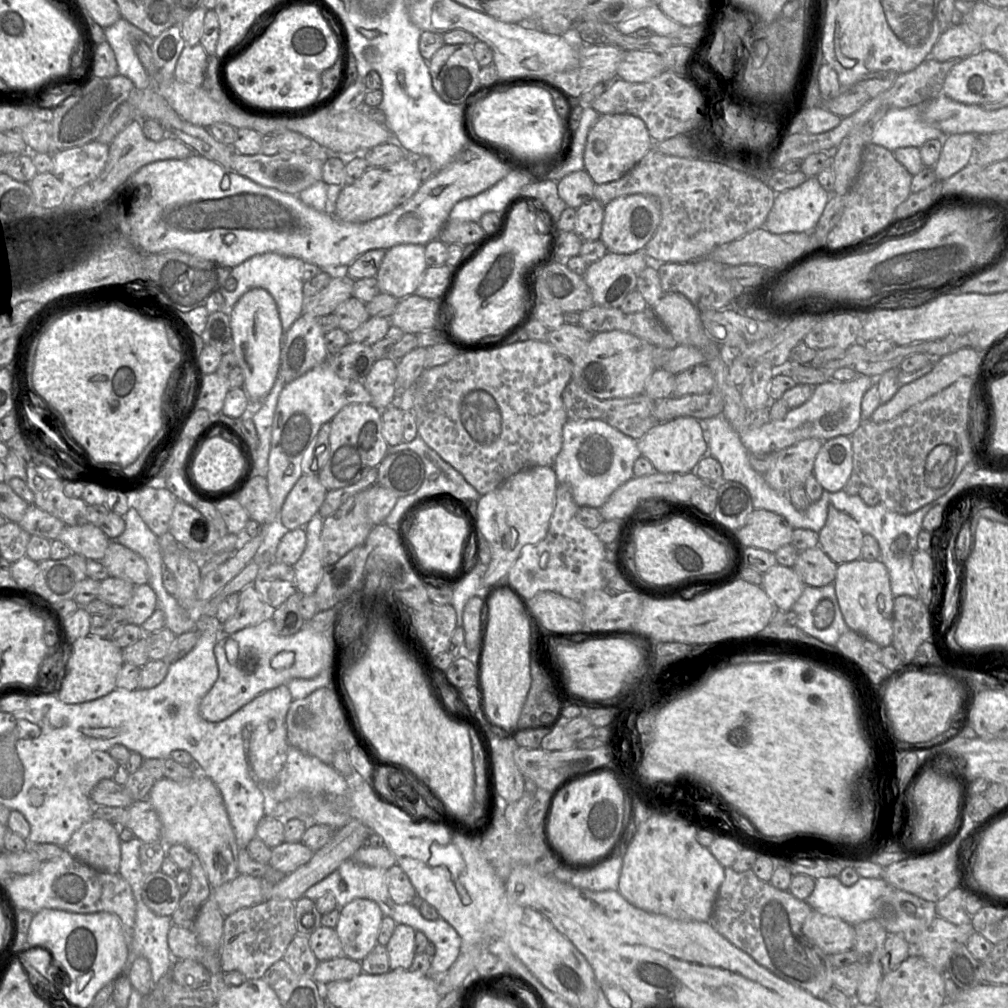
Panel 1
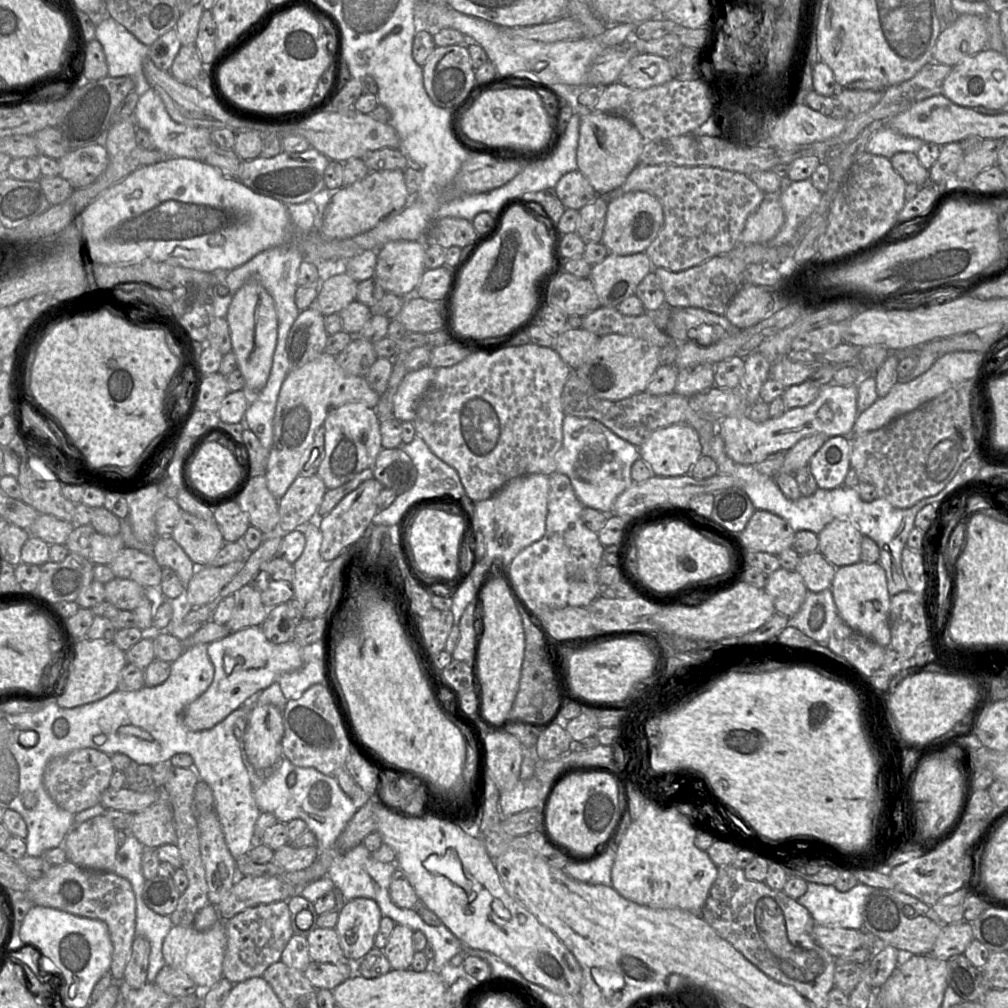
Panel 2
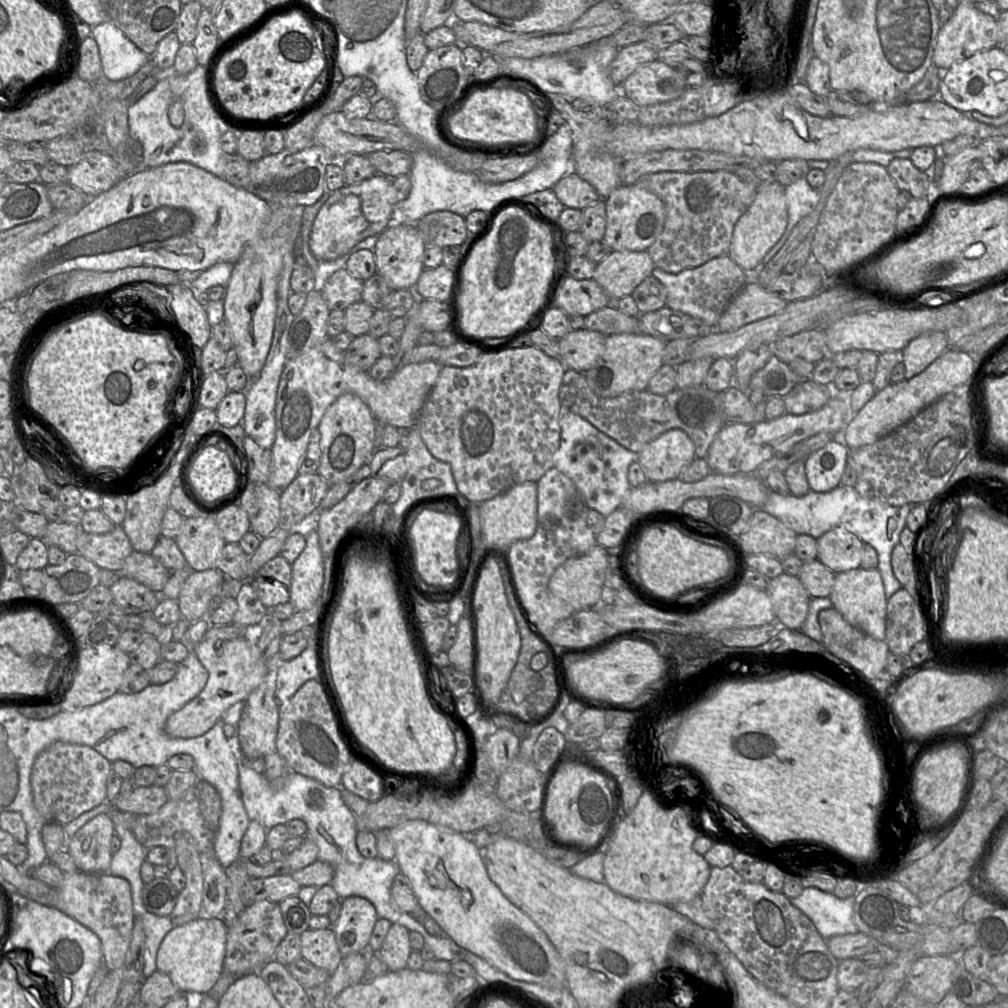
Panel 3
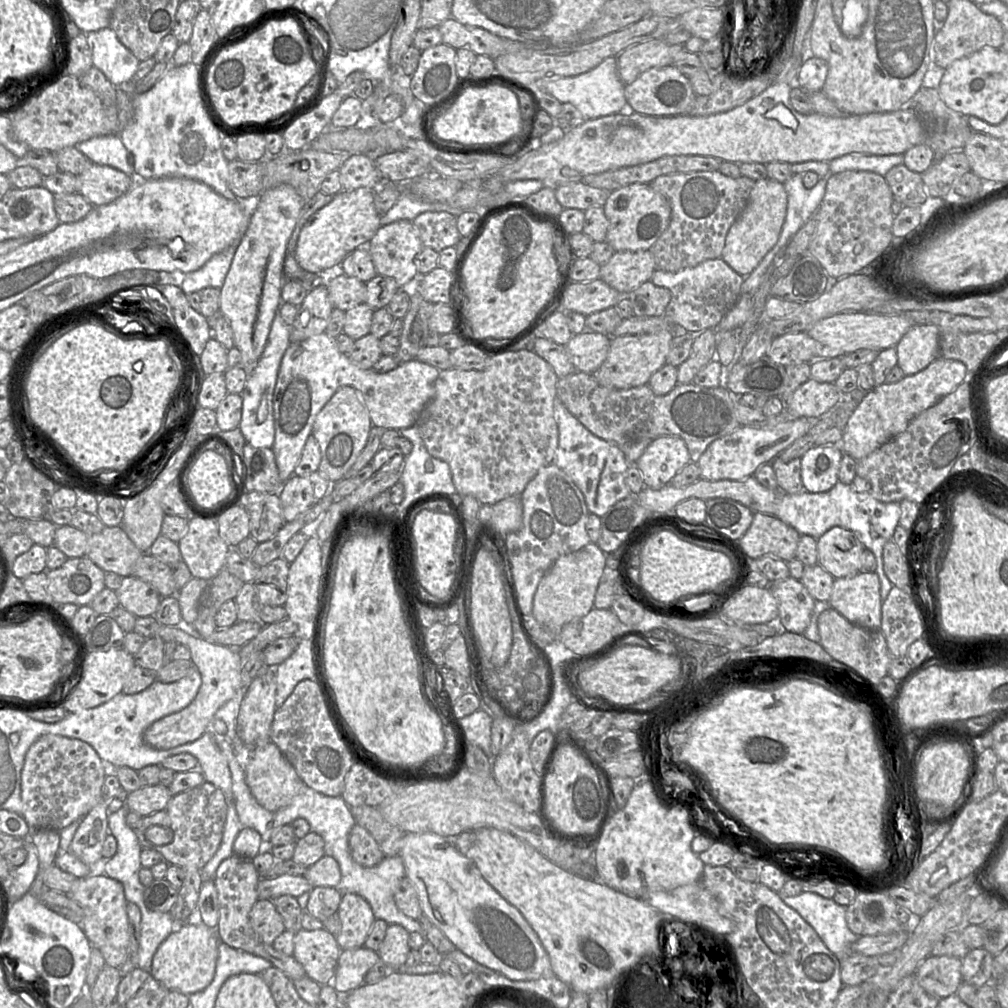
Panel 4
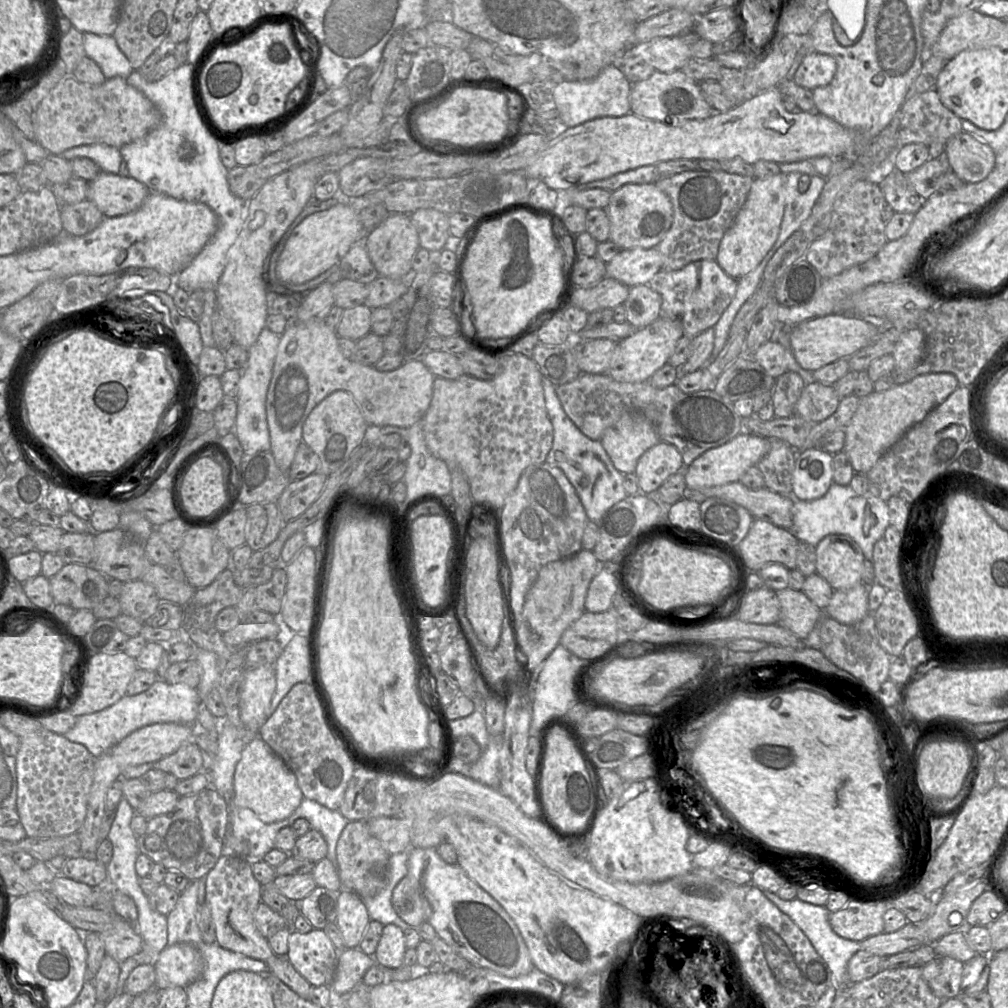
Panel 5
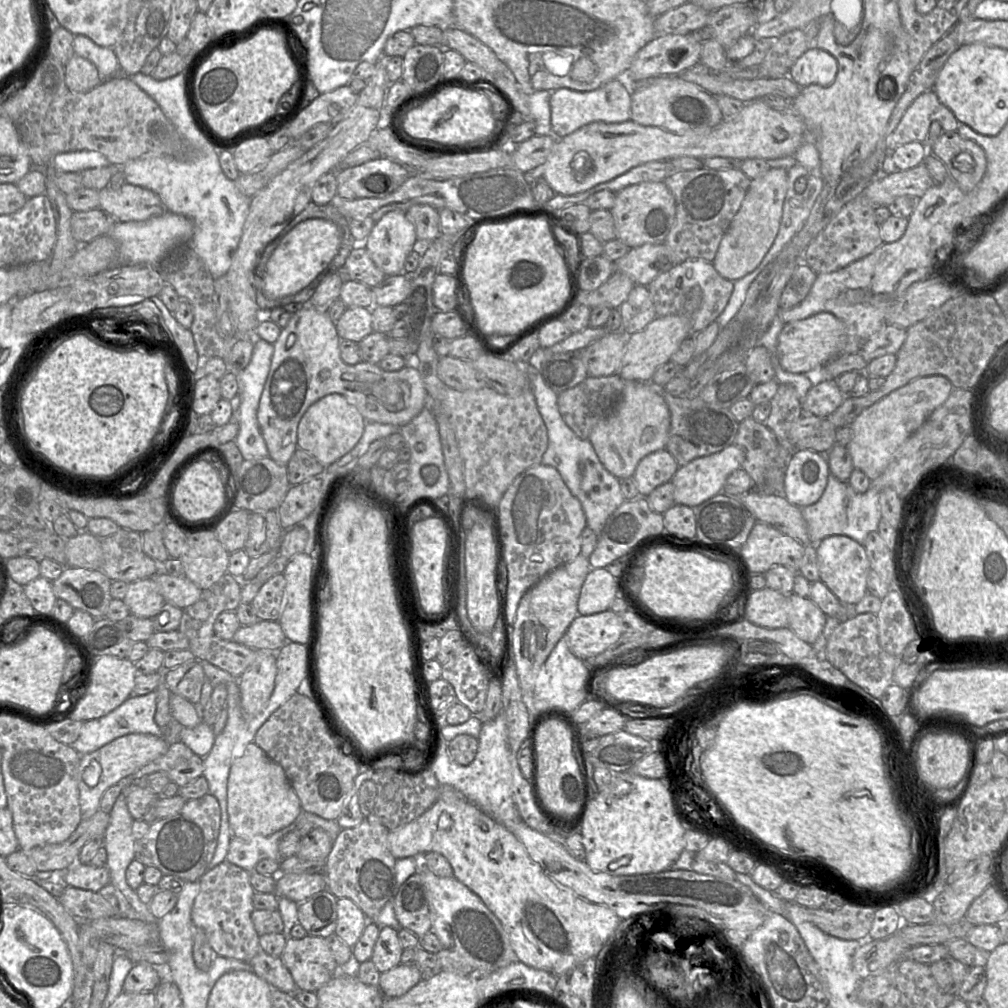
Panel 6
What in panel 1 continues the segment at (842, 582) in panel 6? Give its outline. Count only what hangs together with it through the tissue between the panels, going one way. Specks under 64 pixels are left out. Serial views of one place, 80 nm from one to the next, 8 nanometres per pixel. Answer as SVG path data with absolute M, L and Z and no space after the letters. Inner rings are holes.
M829 510L823 528L818 532L818 545L836 564L861 557L864 533L847 513Z

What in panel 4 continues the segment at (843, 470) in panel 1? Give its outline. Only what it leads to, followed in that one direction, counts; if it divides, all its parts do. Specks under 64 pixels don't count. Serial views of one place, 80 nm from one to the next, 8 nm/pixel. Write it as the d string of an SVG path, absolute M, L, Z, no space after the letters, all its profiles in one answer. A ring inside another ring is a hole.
M841 445L814 446L801 458L801 478L804 490L827 492L838 482L843 456Z

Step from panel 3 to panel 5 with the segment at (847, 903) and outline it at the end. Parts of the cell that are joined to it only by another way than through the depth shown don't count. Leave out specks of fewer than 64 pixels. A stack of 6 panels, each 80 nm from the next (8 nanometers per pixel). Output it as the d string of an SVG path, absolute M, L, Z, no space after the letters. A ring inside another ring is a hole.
M762 890L764 895L775 904L780 911L789 916L791 920L804 932L817 953L825 960L835 981L835 987L841 988L847 984L847 966L851 957L860 950L860 943L838 936L829 923L830 912L825 906L818 906L803 902L797 897L793 900L783 900L776 893Z

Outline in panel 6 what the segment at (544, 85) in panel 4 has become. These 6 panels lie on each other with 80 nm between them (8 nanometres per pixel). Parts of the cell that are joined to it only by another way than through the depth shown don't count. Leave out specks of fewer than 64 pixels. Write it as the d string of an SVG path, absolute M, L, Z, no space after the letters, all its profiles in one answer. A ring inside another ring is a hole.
M614 79L593 91L579 92L559 88L550 94L550 115L552 134L563 138L592 122L620 123L630 120L630 80Z

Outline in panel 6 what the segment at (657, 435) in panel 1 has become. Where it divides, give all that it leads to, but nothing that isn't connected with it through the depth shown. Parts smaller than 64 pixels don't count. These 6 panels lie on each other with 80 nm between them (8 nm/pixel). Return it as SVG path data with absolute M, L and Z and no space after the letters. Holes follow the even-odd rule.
M661 449L640 460L632 475L640 497L647 497L654 489L672 480L679 465L668 450Z

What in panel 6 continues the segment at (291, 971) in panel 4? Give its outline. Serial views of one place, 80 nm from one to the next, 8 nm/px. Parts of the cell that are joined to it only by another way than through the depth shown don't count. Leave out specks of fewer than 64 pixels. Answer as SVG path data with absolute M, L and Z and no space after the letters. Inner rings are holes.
M227 860L209 869L200 879L200 891L195 898L191 919L196 928L202 929L210 946L220 956L249 962L261 948L259 935L251 920L255 910L250 883L250 873Z

